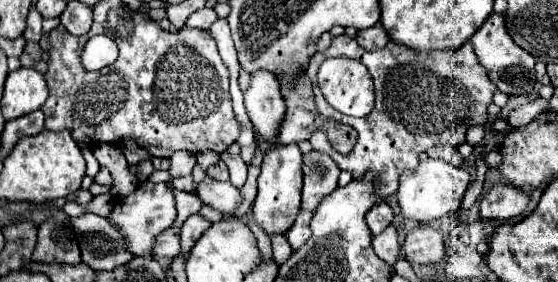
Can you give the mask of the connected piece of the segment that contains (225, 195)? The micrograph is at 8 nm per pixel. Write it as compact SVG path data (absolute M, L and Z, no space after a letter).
M205 177L197 185L195 195L201 199L203 205L209 205L209 207L213 207L215 211L219 211L223 215L231 215L237 209L239 201L241 201L239 189L235 189L229 181L221 183L221 181L215 181L211 177Z

